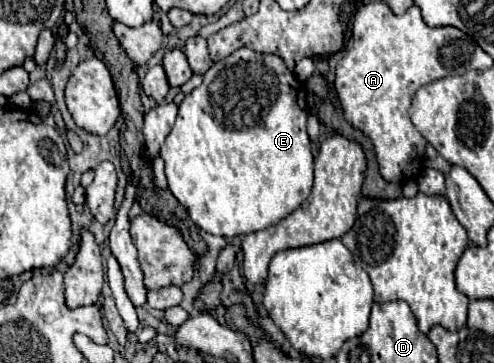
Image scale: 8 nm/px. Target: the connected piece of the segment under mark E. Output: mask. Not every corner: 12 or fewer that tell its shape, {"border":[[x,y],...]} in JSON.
{"border":[[233,51],[161,157],[199,229],[231,239],[309,197],[305,85]]}

